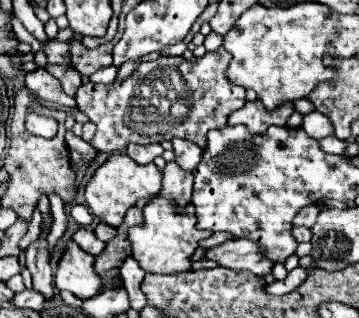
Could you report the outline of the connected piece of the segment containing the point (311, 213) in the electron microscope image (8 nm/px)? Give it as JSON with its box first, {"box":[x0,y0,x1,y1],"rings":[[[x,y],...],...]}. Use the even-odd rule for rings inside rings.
{"box":[293,204,319,228],"rings":[[[309,204],[309,206],[305,206],[295,218],[299,220],[297,224],[295,224],[295,220],[293,220],[293,226],[307,226],[307,228],[311,228],[315,222],[317,222],[317,216],[319,216],[319,206],[315,206],[315,204]]]}

